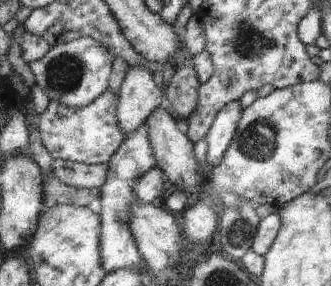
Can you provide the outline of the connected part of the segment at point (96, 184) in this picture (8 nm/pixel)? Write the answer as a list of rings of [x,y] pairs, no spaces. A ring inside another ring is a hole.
[[[55,158],[52,167],[62,182],[83,189],[103,189],[111,171],[109,163],[89,164],[66,158]]]

